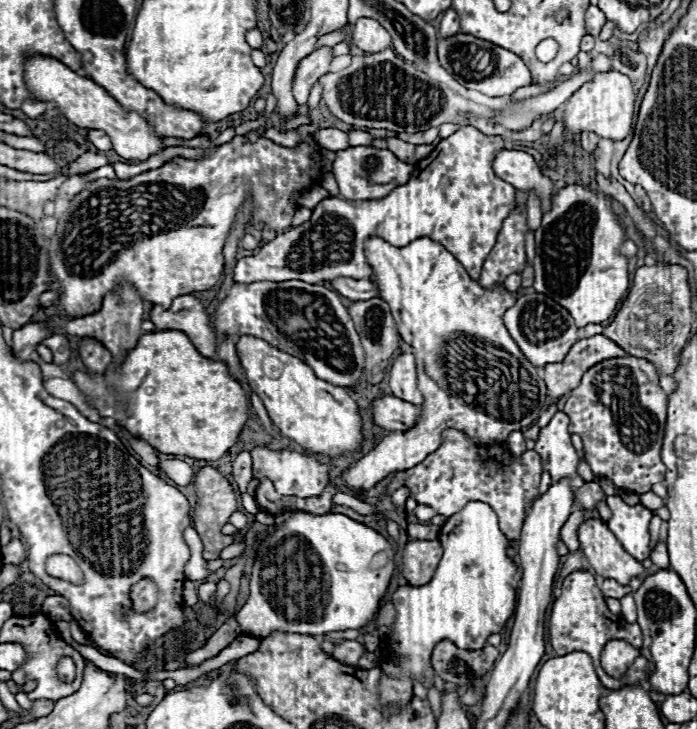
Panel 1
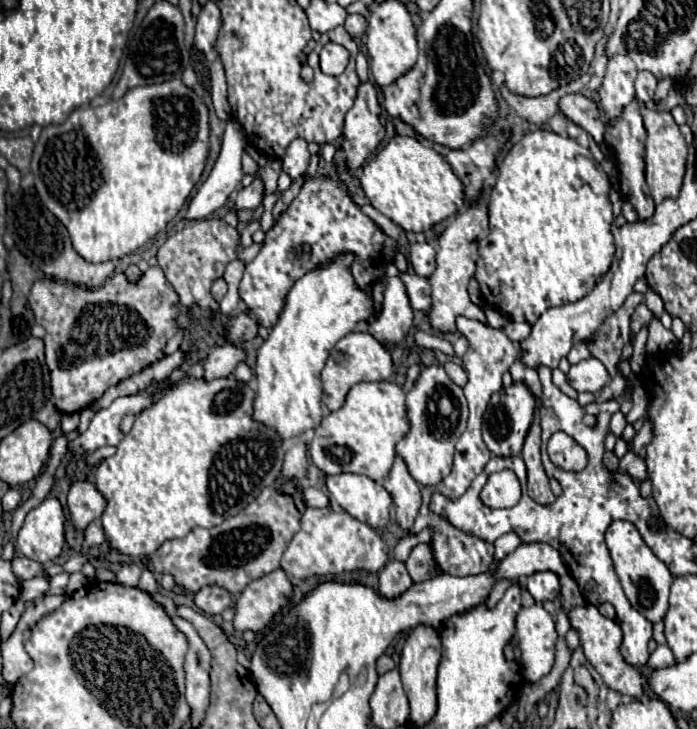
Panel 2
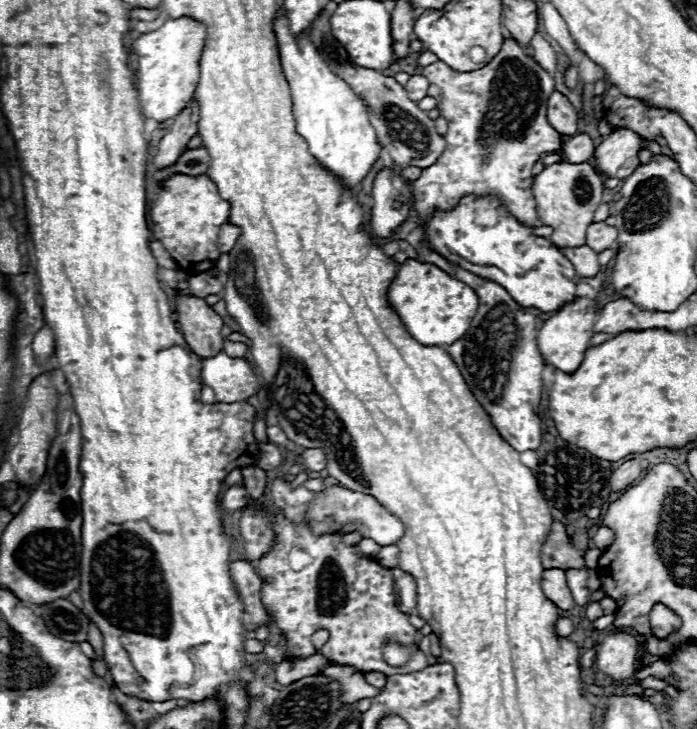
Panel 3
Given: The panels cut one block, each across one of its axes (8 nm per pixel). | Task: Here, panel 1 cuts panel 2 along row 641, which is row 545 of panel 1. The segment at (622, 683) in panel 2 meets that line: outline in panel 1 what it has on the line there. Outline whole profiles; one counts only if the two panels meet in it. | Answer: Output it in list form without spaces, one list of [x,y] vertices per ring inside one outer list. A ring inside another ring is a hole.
[[[590,518],[578,526],[578,540],[592,570],[602,578],[612,578],[628,586],[632,576],[644,578],[648,574],[644,566],[622,548],[618,538],[600,518]]]

